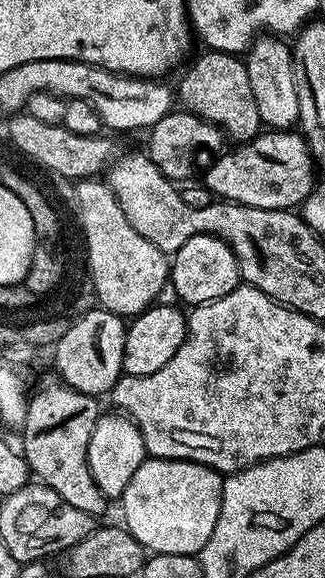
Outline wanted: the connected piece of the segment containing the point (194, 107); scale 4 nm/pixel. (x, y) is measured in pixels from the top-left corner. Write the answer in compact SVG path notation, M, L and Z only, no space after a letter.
M204 54L196 59L176 86L176 98L187 113L221 128L231 143L241 144L257 138L262 125L248 88L245 65L230 56Z

